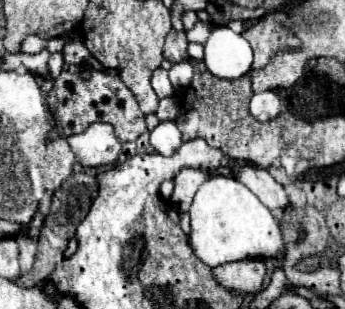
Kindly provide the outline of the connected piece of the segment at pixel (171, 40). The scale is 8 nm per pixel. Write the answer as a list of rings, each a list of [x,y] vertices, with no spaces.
[[[170,30],[164,44],[164,58],[170,62],[182,62],[188,60],[186,56],[186,34],[178,30]]]

